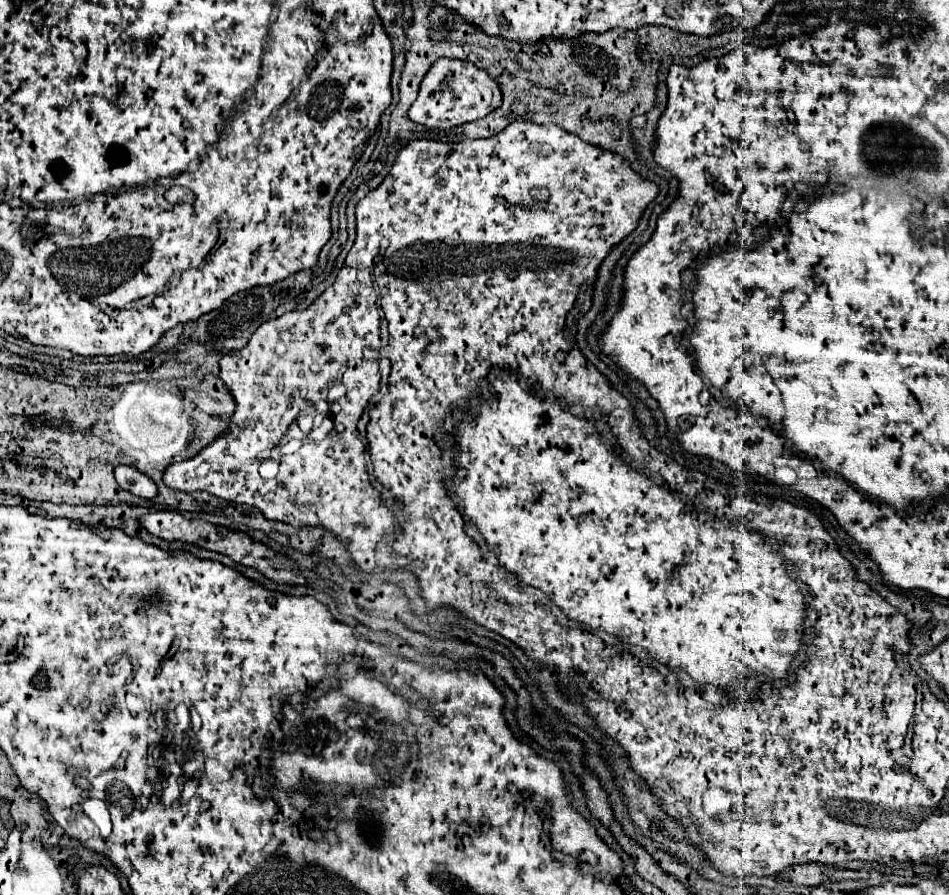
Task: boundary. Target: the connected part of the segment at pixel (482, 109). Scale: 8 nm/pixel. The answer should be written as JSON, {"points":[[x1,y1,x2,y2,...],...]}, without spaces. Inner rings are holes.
{"points":[[438,59,422,79,418,99,408,111,408,117,420,125,434,129,452,129,486,117,502,103,498,83,482,69,460,59]]}

